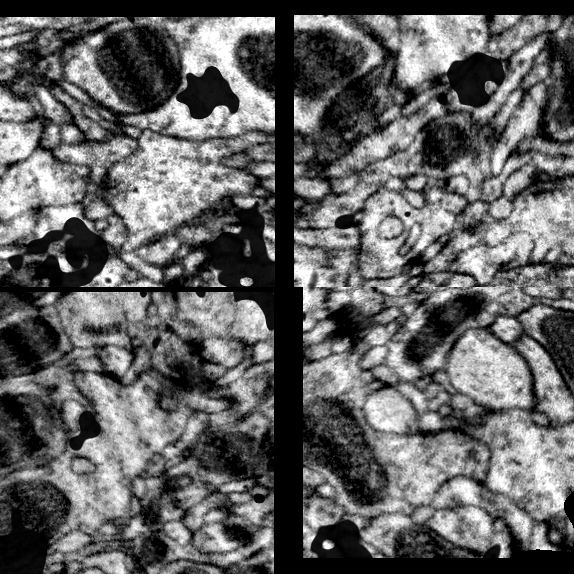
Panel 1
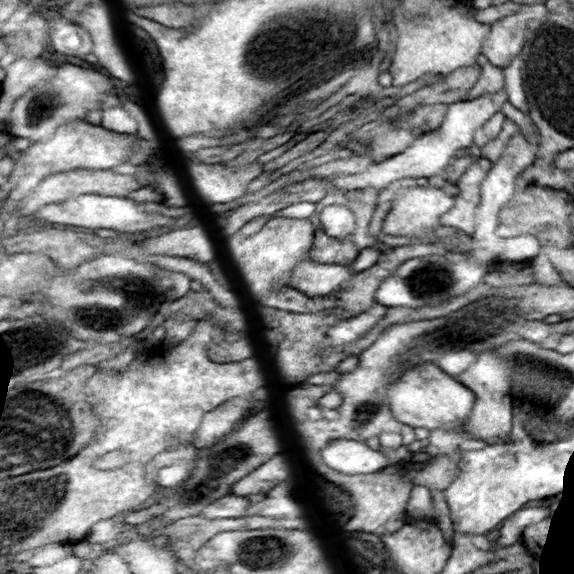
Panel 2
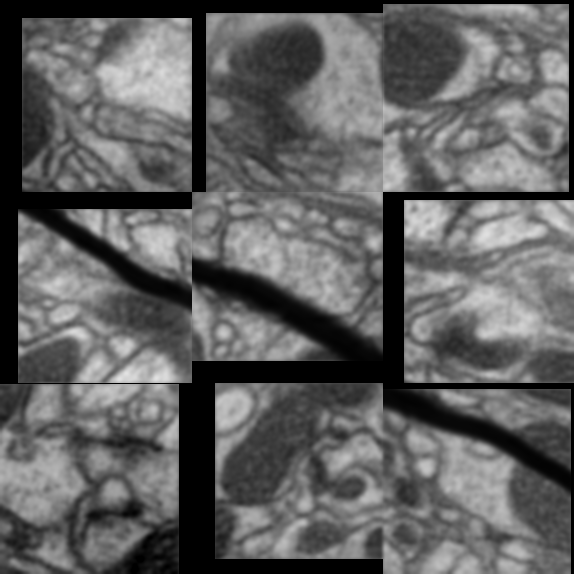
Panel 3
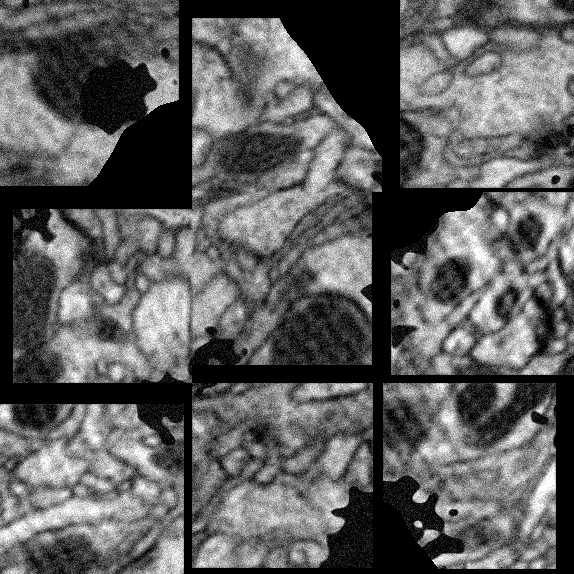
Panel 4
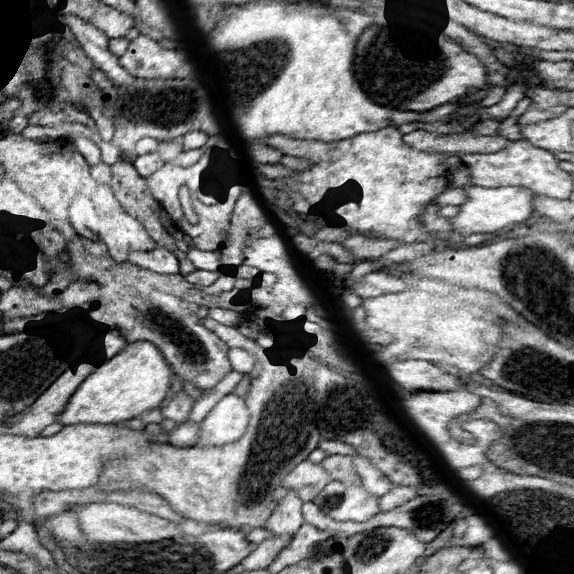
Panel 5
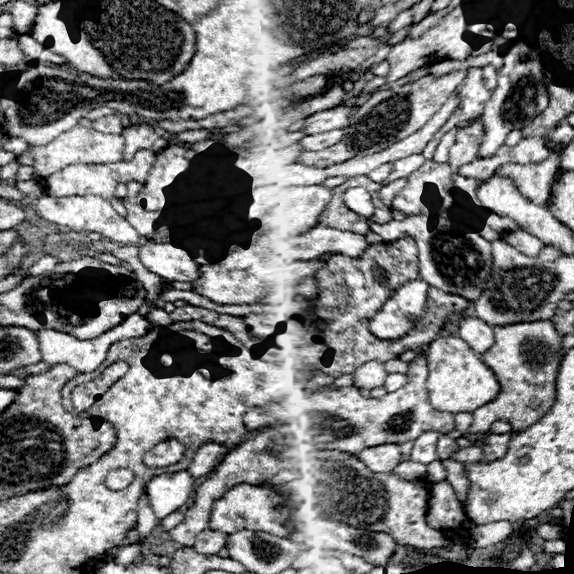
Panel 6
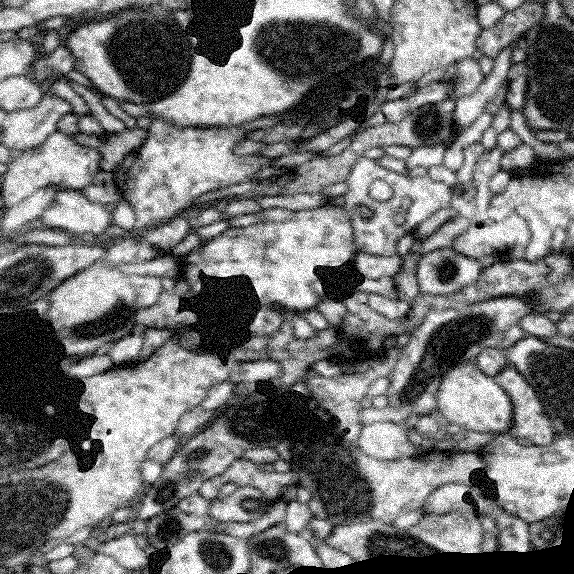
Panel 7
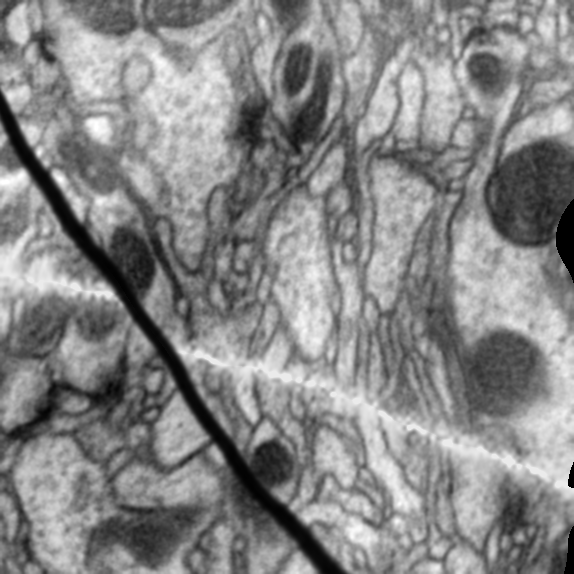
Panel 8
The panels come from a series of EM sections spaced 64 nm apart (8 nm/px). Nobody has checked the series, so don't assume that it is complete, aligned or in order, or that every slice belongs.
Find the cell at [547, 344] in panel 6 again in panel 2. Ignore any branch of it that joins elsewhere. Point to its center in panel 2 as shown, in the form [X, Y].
[489, 419]

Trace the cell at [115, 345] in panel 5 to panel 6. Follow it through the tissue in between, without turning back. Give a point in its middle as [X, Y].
[481, 335]

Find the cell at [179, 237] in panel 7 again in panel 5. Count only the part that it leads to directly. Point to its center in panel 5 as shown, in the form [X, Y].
[368, 248]

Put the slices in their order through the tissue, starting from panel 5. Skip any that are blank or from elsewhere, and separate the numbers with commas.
5, 1, 7, 3, 2, 8, 4, 6

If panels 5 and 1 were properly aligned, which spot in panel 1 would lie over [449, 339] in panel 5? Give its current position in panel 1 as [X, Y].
[94, 320]

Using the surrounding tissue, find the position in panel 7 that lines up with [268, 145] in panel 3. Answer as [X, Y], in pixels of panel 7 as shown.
[318, 117]

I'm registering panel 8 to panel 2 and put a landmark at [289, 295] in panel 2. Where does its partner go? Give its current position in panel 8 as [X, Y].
[266, 334]

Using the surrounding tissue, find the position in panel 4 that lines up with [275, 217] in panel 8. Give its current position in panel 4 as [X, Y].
[220, 498]

